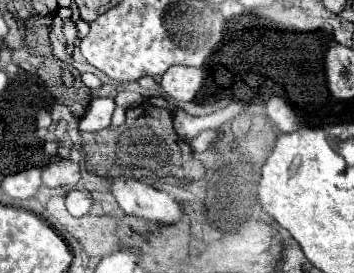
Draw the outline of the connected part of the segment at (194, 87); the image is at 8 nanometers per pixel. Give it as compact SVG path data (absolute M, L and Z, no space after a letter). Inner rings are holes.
M171 66L161 76L161 82L159 82L167 98L173 98L177 102L193 100L201 84L203 84L203 70L191 68L191 66Z

